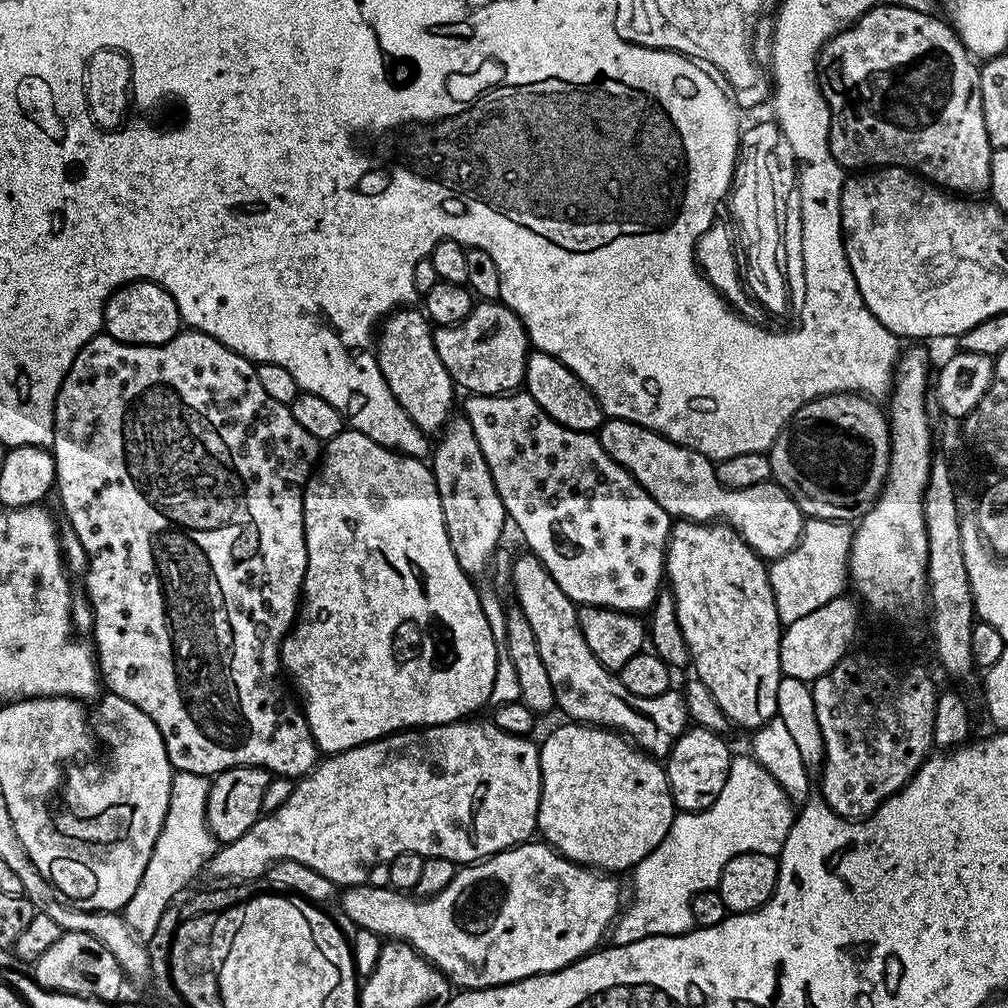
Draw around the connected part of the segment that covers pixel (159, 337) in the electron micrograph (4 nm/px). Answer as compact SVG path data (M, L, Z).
M134 280L116 289L104 307L103 331L123 344L165 344L181 331L180 311L172 295L149 280Z

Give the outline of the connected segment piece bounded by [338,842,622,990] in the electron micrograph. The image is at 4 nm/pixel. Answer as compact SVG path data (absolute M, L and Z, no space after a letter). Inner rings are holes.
M525 842L517 844L515 848L507 848L505 852L499 852L496 856L489 856L487 860L481 860L475 864L461 867L457 871L456 877L443 888L441 892L436 892L430 898L416 898L420 900L412 901L411 895L397 890L391 886L386 888L376 888L370 883L353 884L345 887L339 893L340 908L344 911L344 916L348 920L353 920L356 928L370 930L375 936L381 938L391 938L393 940L403 940L409 944L415 952L419 952L428 963L443 972L445 978L457 989L467 990L470 988L493 988L503 984L513 984L522 978L537 976L543 972L556 972L564 968L567 964L572 964L576 960L581 960L590 952L597 951L601 947L600 939L609 935L610 929L617 916L622 911L620 904L620 884L615 875L605 874L600 870L593 870L583 864L576 864L572 860L561 856L551 844L547 842Z

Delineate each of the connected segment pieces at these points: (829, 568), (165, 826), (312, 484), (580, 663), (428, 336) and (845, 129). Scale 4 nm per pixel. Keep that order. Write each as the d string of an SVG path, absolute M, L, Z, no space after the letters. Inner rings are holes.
M805 519L802 532L795 546L785 556L768 564L770 586L774 590L774 606L781 625L788 625L803 618L812 610L826 605L841 595L849 583L848 549L852 546L851 527L839 520Z
M193 772L172 773L172 785L170 786L170 802L166 810L166 818L162 822L162 830L154 842L154 850L150 854L150 862L146 862L146 870L142 874L142 882L138 882L138 890L130 894L130 902L122 909L124 920L138 934L138 938L147 942L154 934L158 922L162 922L169 915L168 907L172 899L195 878L199 872L203 873L216 853L218 841L216 836L208 829L206 818L206 806L208 805L208 786L210 780L207 776L199 776Z
M345 430L338 433L323 445L318 467L304 488L304 533L308 569L304 575L302 603L291 632L280 641L280 663L283 671L292 675L293 682L304 695L302 711L321 753L345 752L359 744L390 736L393 732L412 730L417 726L451 724L479 713L476 711L488 704L498 666L497 645L494 634L490 634L490 622L486 622L486 614L482 614L477 585L472 585L473 577L464 572L462 566L458 566L458 558L454 558L454 550L450 550L450 538L442 518L436 479L432 476L431 467L423 459L383 448L361 432Z
M523 554L512 564L512 588L516 591L515 603L522 610L526 622L530 622L530 630L534 630L534 638L538 638L538 654L542 654L542 663L550 673L550 686L554 686L556 708L564 711L569 721L590 724L601 728L611 728L623 734L637 748L653 758L667 757L674 742L689 727L688 706L679 691L669 690L654 698L638 698L638 694L630 694L626 686L622 686L619 675L613 669L602 666L598 658L586 646L586 638L578 626L578 608L572 599L562 594L562 586L550 578L546 566L537 556Z
M405 306L383 317L374 351L382 378L386 386L390 386L390 394L394 394L404 413L419 426L421 432L436 434L453 415L454 385L446 366L442 366L442 358L438 358L438 350L434 350L433 325L423 311L415 312L414 309Z
M882 2L877 8L871 8L865 16L859 16L849 28L839 32L836 36L831 36L824 43L824 49L820 51L818 61L818 79L820 92L826 98L828 109L832 115L828 145L840 167L845 170L906 168L923 176L925 180L956 194L987 193L992 182L990 162L994 149L991 142L988 141L986 122L982 114L980 69L977 61L973 59L963 42L960 41L956 29L952 27L951 23L945 22L943 19L940 21L936 16L927 16L928 14L927 11L919 8L907 8L902 2L896 2L896 4Z

